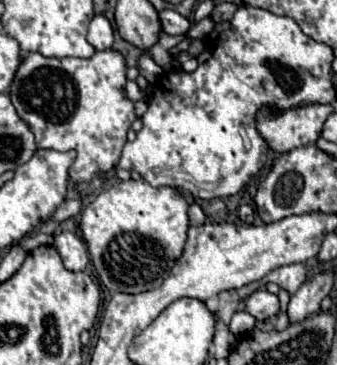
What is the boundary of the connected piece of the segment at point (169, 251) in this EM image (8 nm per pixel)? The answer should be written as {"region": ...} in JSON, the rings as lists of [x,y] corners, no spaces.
{"region":[[[116,180],[82,210],[82,234],[92,264],[110,292],[138,294],[158,288],[182,256],[188,226],[184,196],[176,188],[154,188],[146,180]]]}

